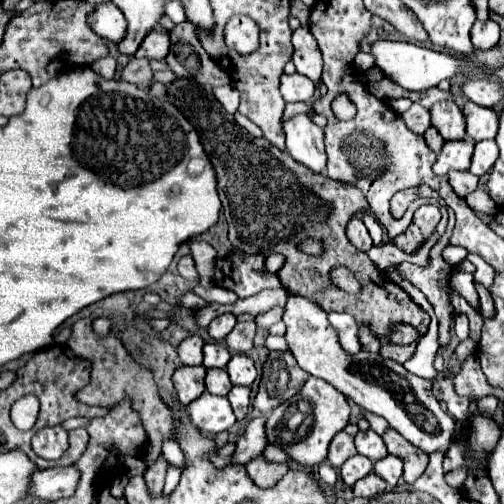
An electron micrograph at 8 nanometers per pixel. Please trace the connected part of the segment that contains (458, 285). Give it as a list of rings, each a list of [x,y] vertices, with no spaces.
[[[456,272],[452,276],[452,286],[460,292],[460,296],[464,296],[470,306],[476,306],[478,304],[478,294],[476,294],[476,288],[474,288],[474,280],[472,280],[472,274],[466,274],[466,272]]]

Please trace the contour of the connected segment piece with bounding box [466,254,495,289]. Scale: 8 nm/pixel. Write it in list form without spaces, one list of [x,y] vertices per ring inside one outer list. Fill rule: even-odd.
[[[468,254],[466,256],[474,266],[476,271],[474,273],[474,280],[480,282],[485,288],[489,288],[494,280],[495,272],[494,269],[486,263],[478,254]]]

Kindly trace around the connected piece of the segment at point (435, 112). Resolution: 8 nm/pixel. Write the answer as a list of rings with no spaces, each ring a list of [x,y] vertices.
[[[454,100],[438,102],[436,106],[432,106],[430,116],[432,116],[432,126],[442,134],[444,140],[456,140],[466,136],[466,130],[464,130],[466,122],[464,122],[462,110]]]

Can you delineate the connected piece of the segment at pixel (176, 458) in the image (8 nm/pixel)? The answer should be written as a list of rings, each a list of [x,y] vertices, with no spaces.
[[[166,440],[166,442],[162,444],[162,456],[164,456],[164,460],[166,460],[168,464],[176,466],[178,470],[184,468],[184,454],[180,454],[180,446],[176,446],[176,442]]]

